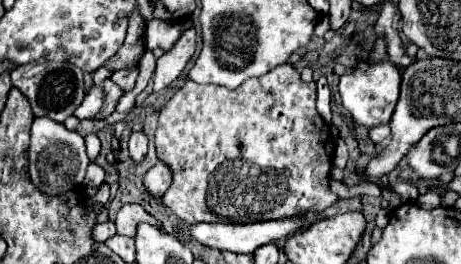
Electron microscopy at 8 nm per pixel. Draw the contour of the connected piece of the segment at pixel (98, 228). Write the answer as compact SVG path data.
M107 221L107 223L99 223L99 225L95 225L93 229L91 229L91 239L95 239L95 241L105 241L105 239L109 239L111 235L115 235L115 225L111 223L111 221Z

